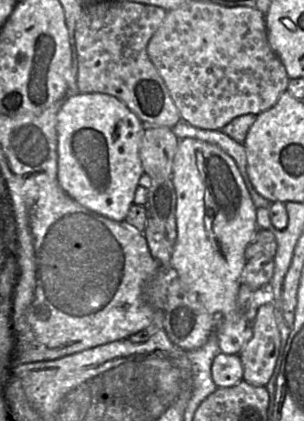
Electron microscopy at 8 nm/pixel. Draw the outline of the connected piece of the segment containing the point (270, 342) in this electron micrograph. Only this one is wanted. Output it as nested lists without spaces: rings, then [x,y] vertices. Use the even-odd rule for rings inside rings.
[[[263,303],[252,321],[253,335],[239,352],[243,367],[243,381],[265,386],[271,379],[281,351],[275,307]]]

